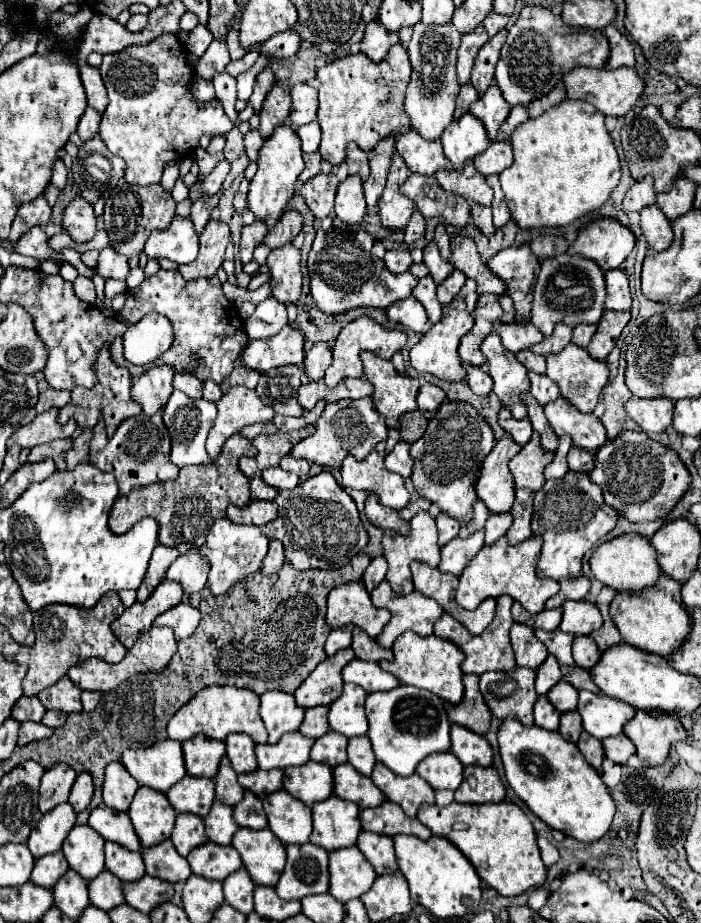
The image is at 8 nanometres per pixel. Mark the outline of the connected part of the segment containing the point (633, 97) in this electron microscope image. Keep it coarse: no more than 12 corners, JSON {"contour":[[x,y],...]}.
{"contour":[[573,68],[567,98],[625,116],[645,82],[633,68]]}

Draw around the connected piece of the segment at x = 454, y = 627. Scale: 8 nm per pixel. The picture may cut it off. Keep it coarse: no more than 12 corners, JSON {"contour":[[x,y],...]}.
{"contour":[[511,596],[497,598],[495,620],[473,636],[443,614],[435,636],[455,642],[463,672],[513,670]]}

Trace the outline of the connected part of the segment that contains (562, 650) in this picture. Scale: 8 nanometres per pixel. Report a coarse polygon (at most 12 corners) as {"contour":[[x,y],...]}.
{"contour":[[535,630],[539,642],[559,660],[575,664],[571,634],[563,630]]}

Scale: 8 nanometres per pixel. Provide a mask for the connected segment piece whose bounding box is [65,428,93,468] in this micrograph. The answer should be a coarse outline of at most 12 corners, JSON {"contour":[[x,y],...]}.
{"contour":[[85,428],[67,452],[67,468],[89,458],[93,428]]}

